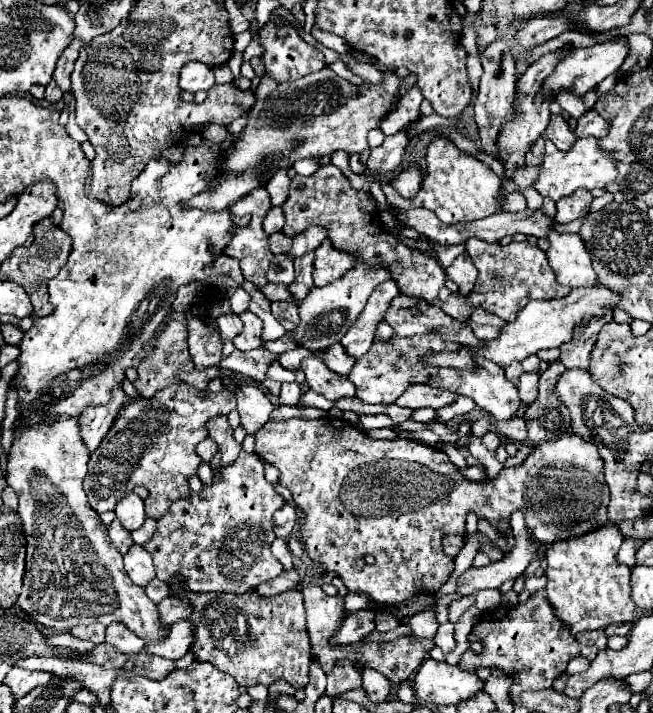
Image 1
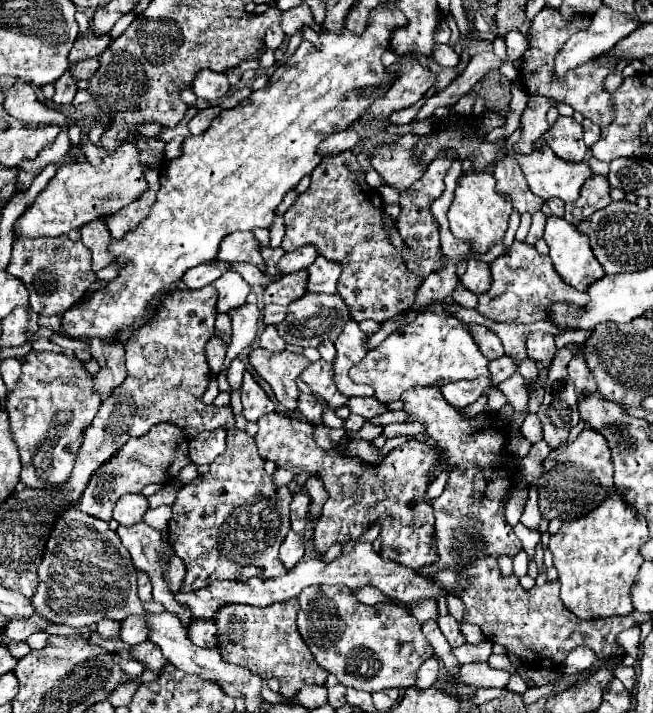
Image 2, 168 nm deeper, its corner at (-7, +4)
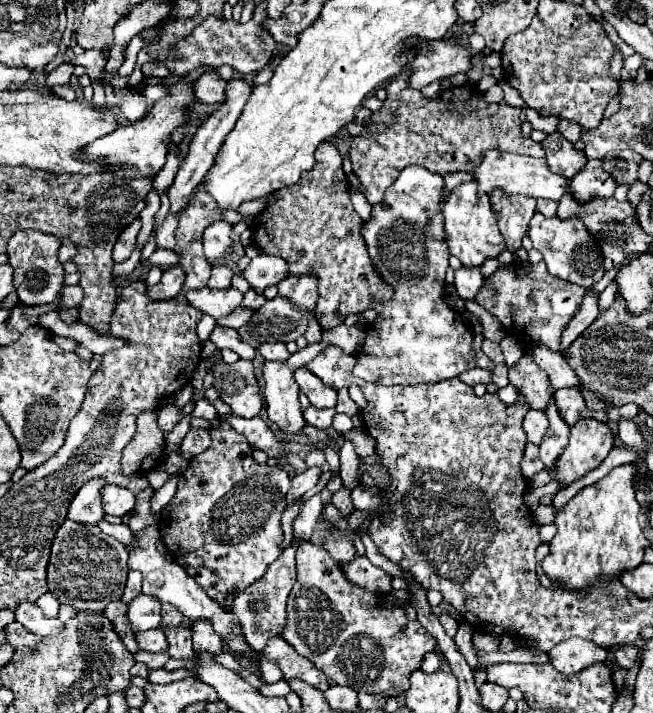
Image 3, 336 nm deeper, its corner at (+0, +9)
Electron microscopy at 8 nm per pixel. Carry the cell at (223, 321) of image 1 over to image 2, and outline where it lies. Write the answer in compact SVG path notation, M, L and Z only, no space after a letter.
M226 271L212 285L218 291L218 313L226 313L232 307L240 307L242 303L246 303L246 295L250 293L250 285L234 271Z

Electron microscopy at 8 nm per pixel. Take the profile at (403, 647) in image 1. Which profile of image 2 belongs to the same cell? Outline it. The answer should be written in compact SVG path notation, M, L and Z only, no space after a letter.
M310 585L298 595L298 631L316 663L336 675L344 687L366 693L388 687L408 689L414 685L420 665L434 655L432 645L420 631L420 623L408 611L390 603L364 605L354 591L342 585Z

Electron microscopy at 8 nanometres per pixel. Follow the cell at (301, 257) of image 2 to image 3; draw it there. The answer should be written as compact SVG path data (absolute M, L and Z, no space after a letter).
M259 254L257 258L253 258L249 268L243 272L247 282L259 294L263 294L263 288L267 288L271 284L279 284L287 274L289 274L287 260L283 260L279 256L267 256L267 254Z

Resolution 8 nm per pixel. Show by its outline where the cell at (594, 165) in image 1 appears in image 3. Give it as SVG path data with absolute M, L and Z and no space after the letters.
M489 150L483 158L483 162L475 168L475 178L479 182L479 192L489 194L495 188L501 188L507 196L511 194L523 194L529 198L549 198L559 200L565 194L567 178L561 174L555 174L547 170L547 162L543 158L533 156L515 156L501 150Z

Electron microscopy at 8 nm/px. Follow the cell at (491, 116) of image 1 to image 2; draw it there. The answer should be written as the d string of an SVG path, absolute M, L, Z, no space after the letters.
M504 157L500 163L494 165L494 177L496 177L496 189L502 197L512 201L512 207L522 213L536 213L542 209L544 199L538 199L532 195L532 191L526 185L526 179L522 171L518 169L516 159Z

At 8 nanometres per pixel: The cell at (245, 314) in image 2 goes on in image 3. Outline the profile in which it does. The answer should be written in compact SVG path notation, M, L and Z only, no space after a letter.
M201 288L201 290L187 292L187 300L191 306L199 308L201 312L211 314L213 318L223 318L241 306L243 294L235 288L229 288L229 290Z

